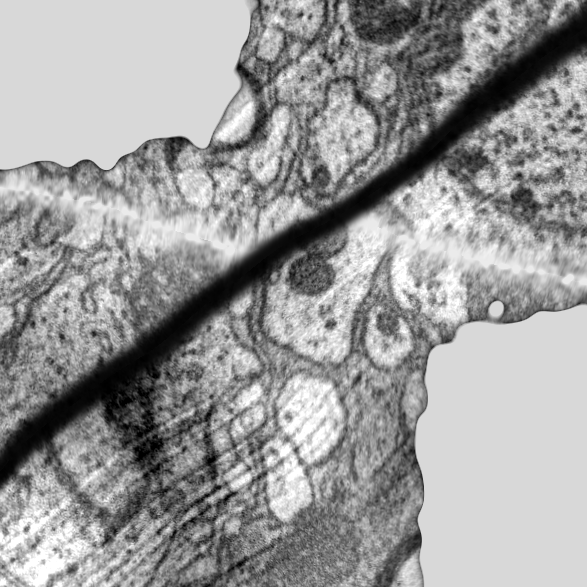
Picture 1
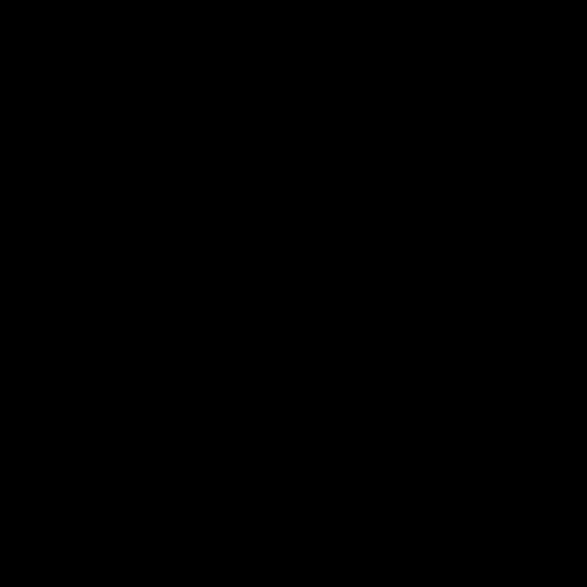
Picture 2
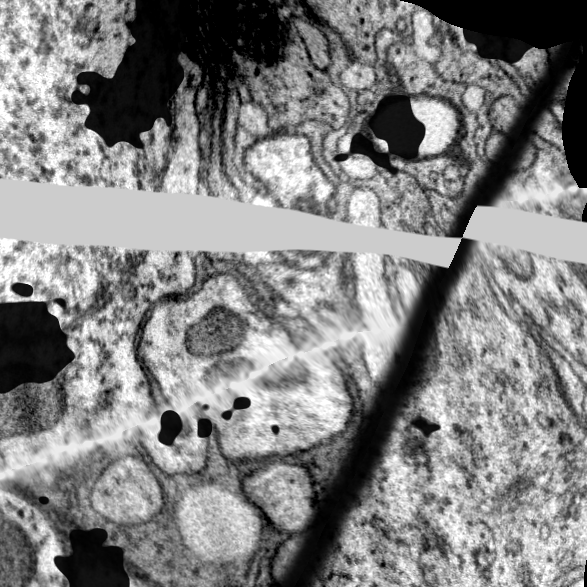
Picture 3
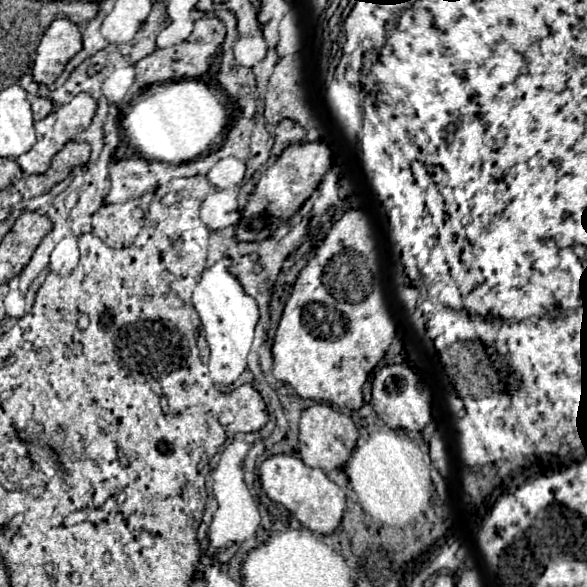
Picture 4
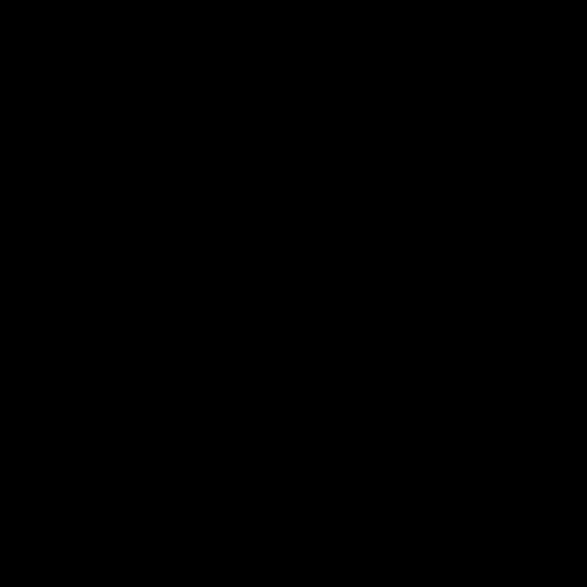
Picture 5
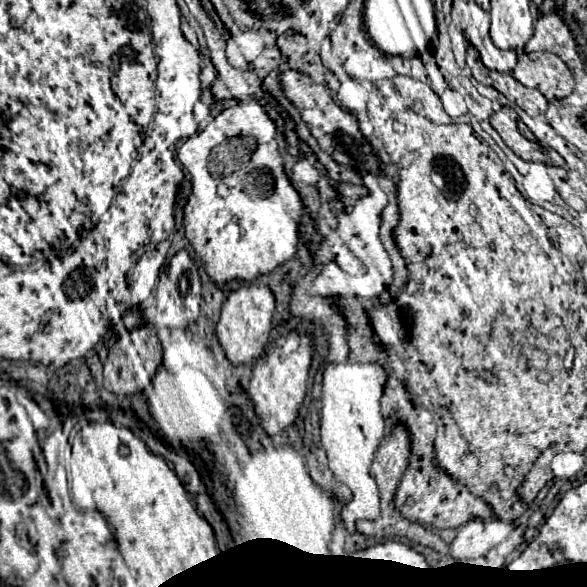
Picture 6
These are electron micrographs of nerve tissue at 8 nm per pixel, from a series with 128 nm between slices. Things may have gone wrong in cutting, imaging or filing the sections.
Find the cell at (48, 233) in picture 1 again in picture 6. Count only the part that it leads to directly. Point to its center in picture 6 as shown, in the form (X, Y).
(509, 125)

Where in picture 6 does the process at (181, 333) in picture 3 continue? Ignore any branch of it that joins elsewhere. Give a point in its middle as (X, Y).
(237, 233)

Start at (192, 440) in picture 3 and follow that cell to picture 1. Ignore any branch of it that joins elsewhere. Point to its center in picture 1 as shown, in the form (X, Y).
(385, 336)

